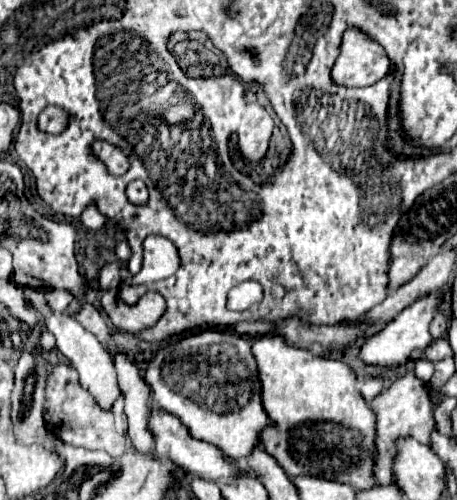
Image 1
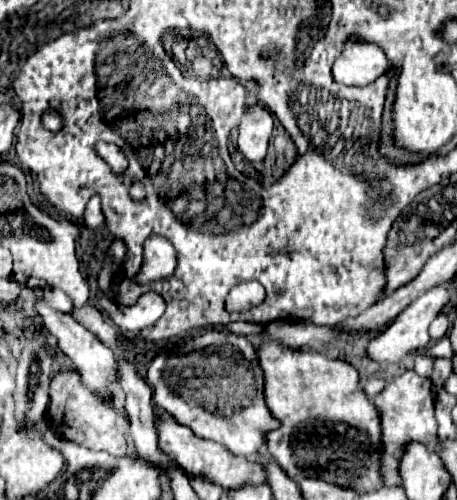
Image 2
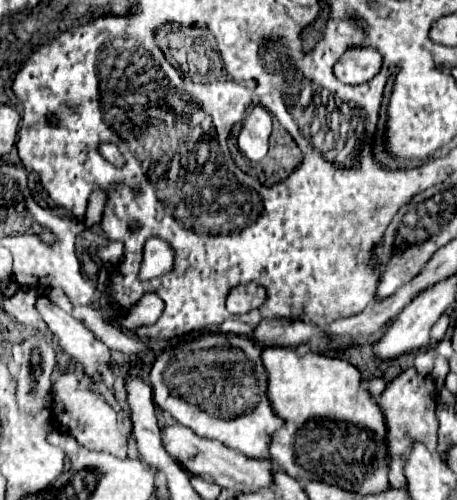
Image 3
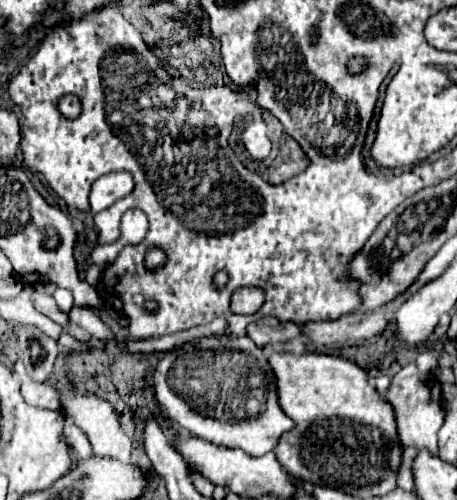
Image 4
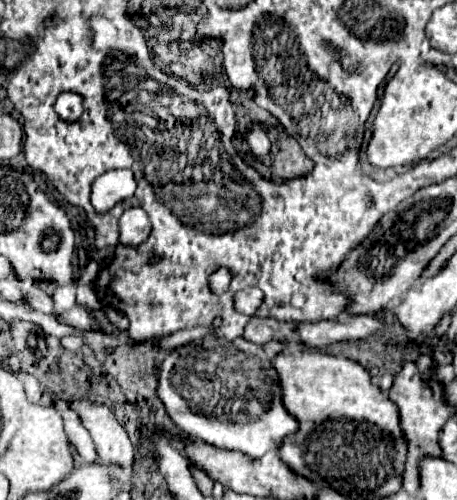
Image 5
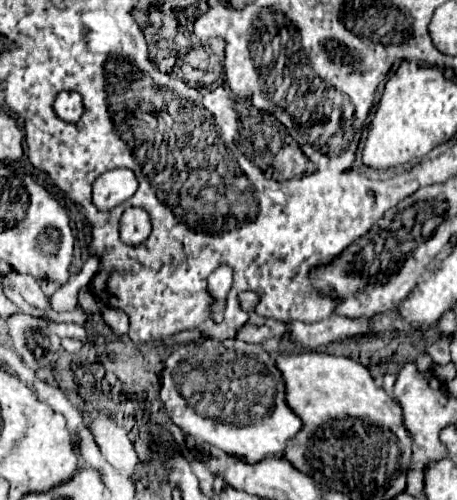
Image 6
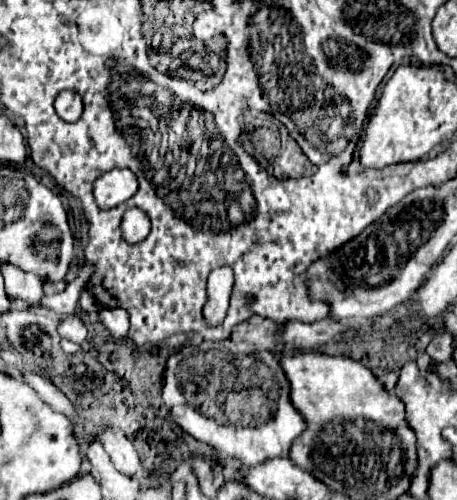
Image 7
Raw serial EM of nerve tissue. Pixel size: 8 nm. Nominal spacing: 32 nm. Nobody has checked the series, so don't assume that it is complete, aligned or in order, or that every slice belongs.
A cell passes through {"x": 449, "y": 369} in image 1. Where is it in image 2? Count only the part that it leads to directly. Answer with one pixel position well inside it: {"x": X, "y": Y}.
{"x": 443, "y": 367}

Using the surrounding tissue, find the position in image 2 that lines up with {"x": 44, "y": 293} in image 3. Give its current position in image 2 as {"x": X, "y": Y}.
{"x": 44, "y": 293}

